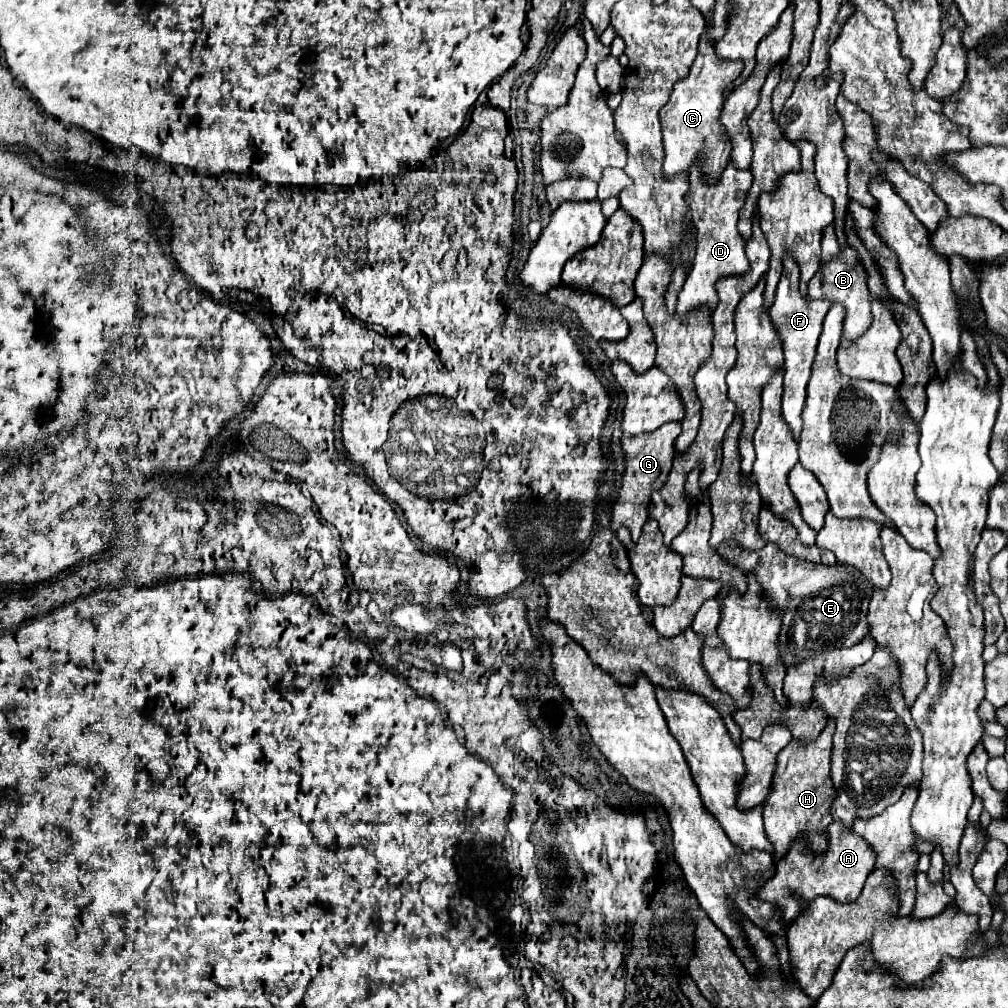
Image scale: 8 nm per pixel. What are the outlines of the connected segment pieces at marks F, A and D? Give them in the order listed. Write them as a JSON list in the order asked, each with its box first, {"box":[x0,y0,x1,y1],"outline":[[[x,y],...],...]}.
[{"box":[771,256,829,440],"outline":[[[793,256],[785,258],[783,274],[775,292],[775,302],[771,306],[771,320],[783,340],[785,350],[785,386],[783,386],[783,418],[789,424],[795,440],[799,440],[801,434],[801,410],[805,404],[805,388],[811,376],[811,364],[817,348],[817,340],[821,334],[823,318],[829,310],[829,300],[809,300],[799,294],[799,272],[797,264],[793,264]]]},{"box":[757,824,873,922],"outline":[[[831,824],[829,826],[829,848],[823,852],[823,856],[815,856],[811,848],[807,846],[807,840],[803,836],[797,838],[797,842],[791,844],[789,852],[777,862],[777,874],[765,882],[765,888],[757,890],[757,896],[761,900],[775,902],[785,912],[785,920],[791,922],[801,912],[801,902],[811,902],[817,896],[831,896],[839,902],[855,900],[861,894],[861,888],[873,870],[873,848],[861,840],[851,828],[843,824]]]},{"box":[677,162,753,316],"outline":[[[729,162],[725,172],[717,178],[715,184],[705,184],[705,174],[695,164],[689,170],[689,176],[691,176],[691,194],[687,198],[689,198],[689,208],[691,208],[691,220],[697,228],[697,256],[683,284],[683,290],[679,292],[677,314],[681,316],[705,304],[715,308],[719,300],[715,282],[721,276],[743,274],[749,270],[749,262],[745,256],[745,240],[741,238],[737,230],[737,214],[743,208],[747,192],[753,182],[751,170],[737,170],[733,168],[733,162]]]}]

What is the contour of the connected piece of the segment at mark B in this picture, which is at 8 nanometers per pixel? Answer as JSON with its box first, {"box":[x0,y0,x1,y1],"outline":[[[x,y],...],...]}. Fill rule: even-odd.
{"box":[809,224,871,340],"outline":[[[829,224],[823,232],[821,238],[821,248],[823,252],[839,252],[839,250],[849,250],[849,258],[845,258],[843,252],[837,254],[835,260],[827,260],[821,264],[819,272],[811,278],[809,282],[809,298],[829,298],[831,302],[839,302],[845,306],[847,316],[845,316],[845,326],[843,326],[843,338],[847,340],[855,340],[859,338],[871,324],[871,296],[869,296],[869,288],[867,288],[867,280],[865,280],[865,268],[861,264],[861,260],[857,260],[857,252],[853,252],[853,248],[845,246],[841,248],[837,244],[837,236],[833,232],[833,224]]]}

